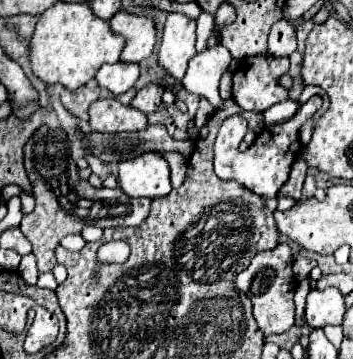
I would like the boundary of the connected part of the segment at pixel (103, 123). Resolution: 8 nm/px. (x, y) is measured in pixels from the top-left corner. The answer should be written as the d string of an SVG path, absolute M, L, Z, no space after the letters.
M97 99L89 107L89 125L91 131L99 133L123 133L123 131L141 131L147 127L147 115L141 111L119 103L117 99Z

